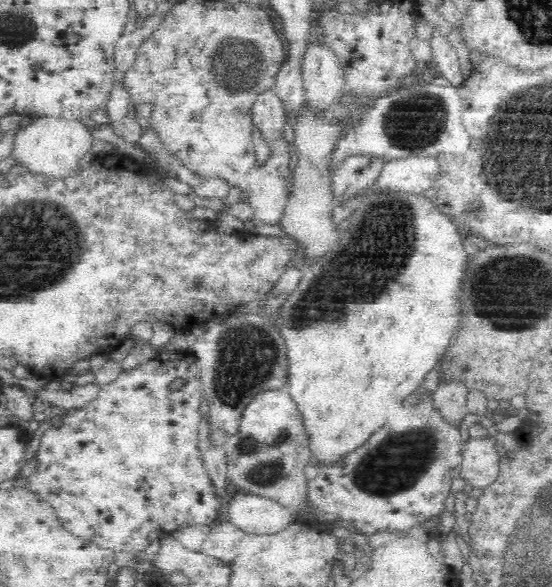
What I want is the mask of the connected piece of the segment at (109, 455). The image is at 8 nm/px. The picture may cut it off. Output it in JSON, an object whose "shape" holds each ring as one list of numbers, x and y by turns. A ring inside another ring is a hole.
{"shape":[[166,352,131,370,121,370,116,379,102,382,98,389,97,398,94,398,85,407,65,412,60,426,44,424,42,431,37,436,39,439,37,463,32,470,28,470,23,475,21,483,36,492,41,499,48,500,61,524,65,525,69,532,81,536,83,539,89,538,89,540,101,544,103,548,113,550,113,554,131,554,132,557,135,557,151,550,155,542,171,534,177,528,197,524,214,526,223,516,224,500,219,497,219,493,212,484,203,460,201,460,199,448,197,448,199,442,197,424,199,424,199,408,201,408,199,406,199,400,201,400,199,390,201,388,199,388,199,374,196,371,196,366,189,366,191,362,195,364,193,357,188,352]]}

